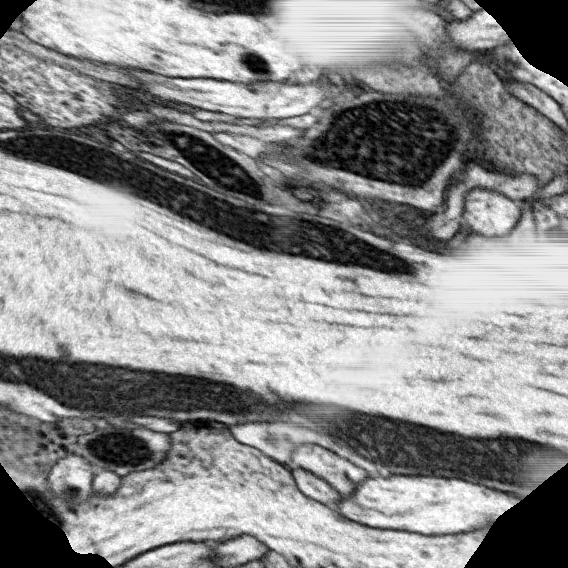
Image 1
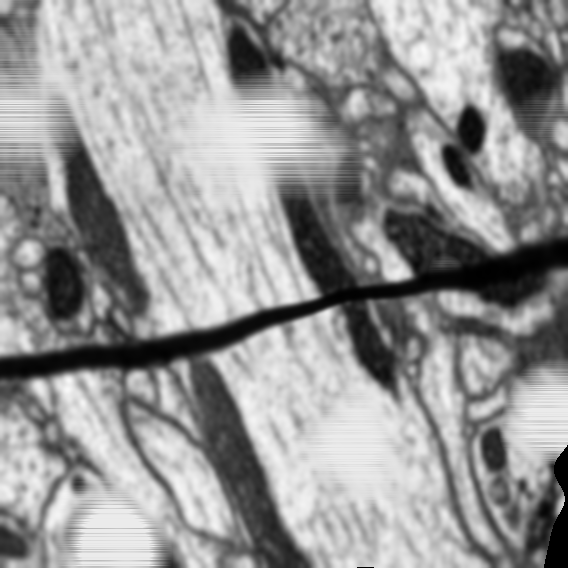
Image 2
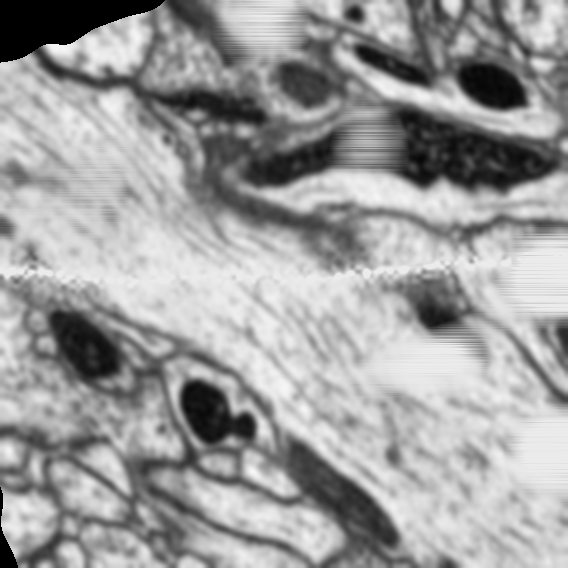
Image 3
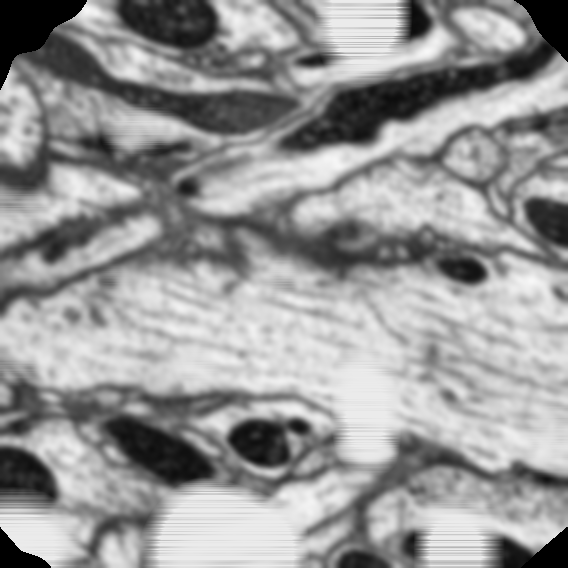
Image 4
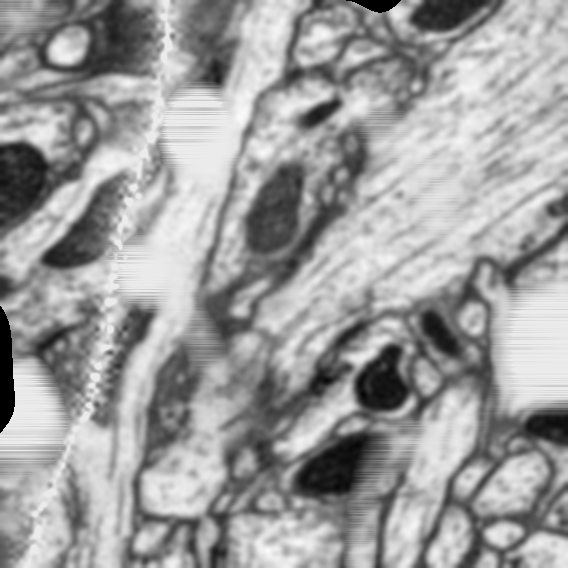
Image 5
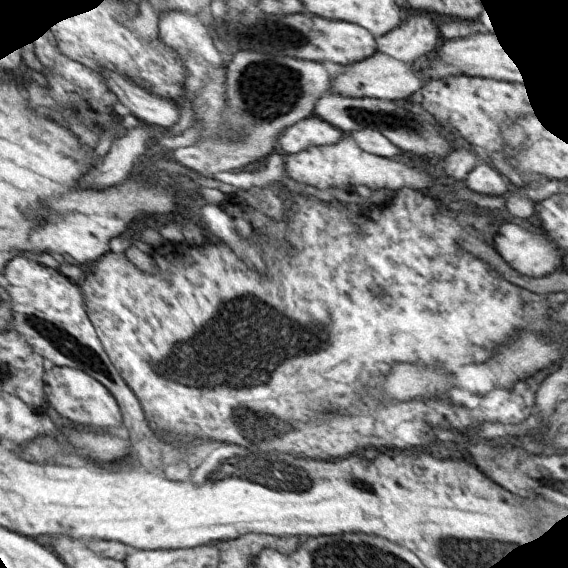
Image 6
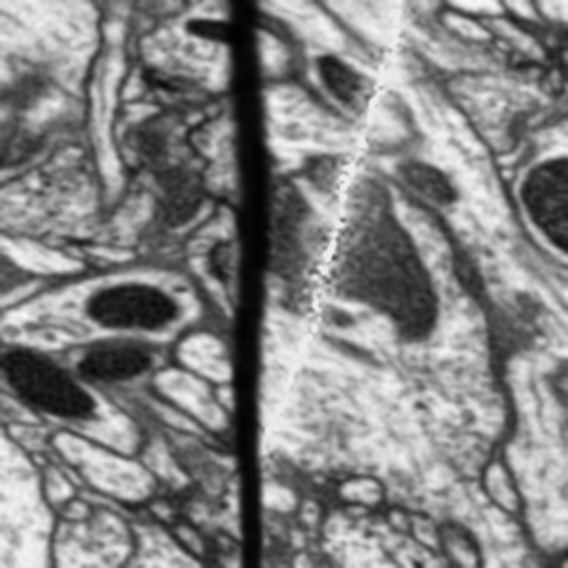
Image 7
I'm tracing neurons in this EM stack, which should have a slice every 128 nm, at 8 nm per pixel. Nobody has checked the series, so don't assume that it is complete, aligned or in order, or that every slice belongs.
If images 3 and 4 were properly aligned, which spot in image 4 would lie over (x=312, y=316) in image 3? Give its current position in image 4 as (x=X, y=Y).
(x=301, y=308)

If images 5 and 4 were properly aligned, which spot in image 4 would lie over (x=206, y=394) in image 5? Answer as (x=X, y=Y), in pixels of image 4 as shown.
(x=137, y=306)

